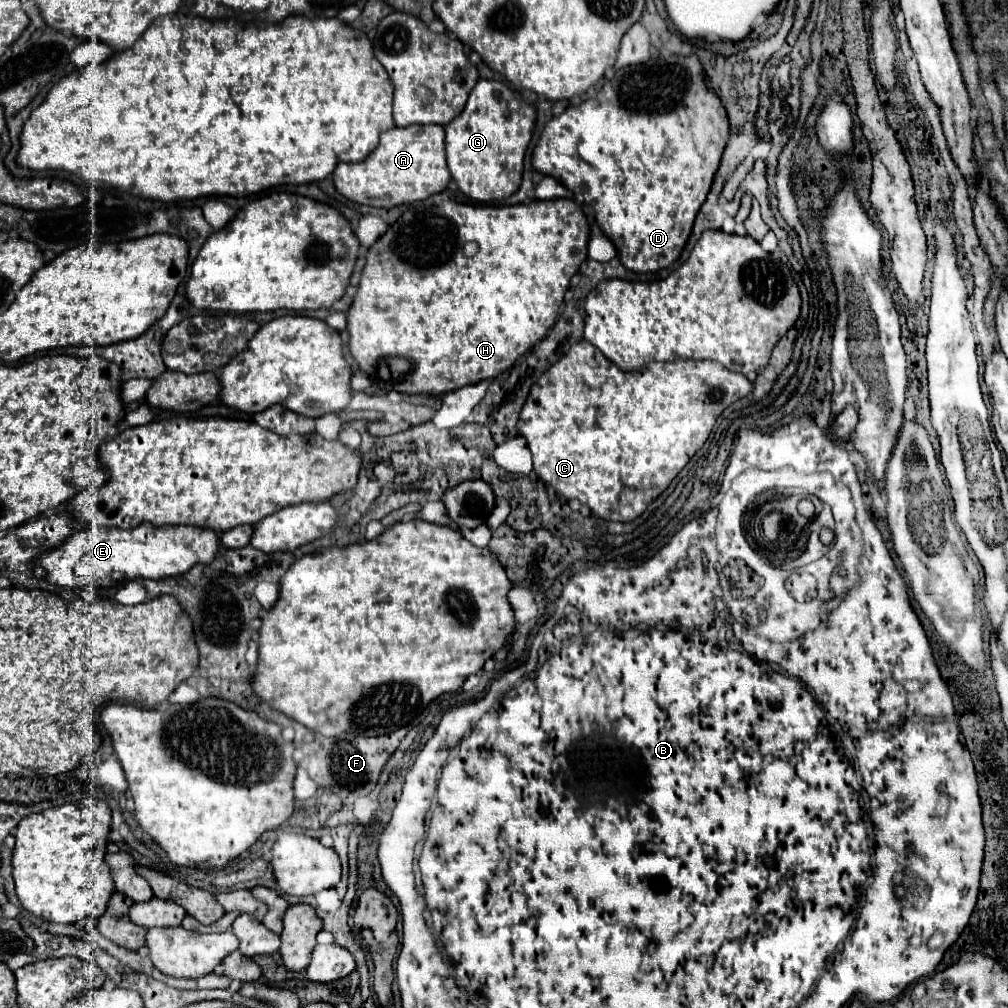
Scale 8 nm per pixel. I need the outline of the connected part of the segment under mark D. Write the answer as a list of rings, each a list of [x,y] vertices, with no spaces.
[[[670,54],[616,70],[616,76],[602,86],[596,98],[568,106],[560,116],[554,116],[532,152],[532,166],[558,178],[570,192],[584,196],[584,202],[596,212],[598,226],[616,244],[618,258],[628,270],[658,272],[680,258],[694,218],[710,192],[728,136],[726,108],[708,88],[698,56]]]

